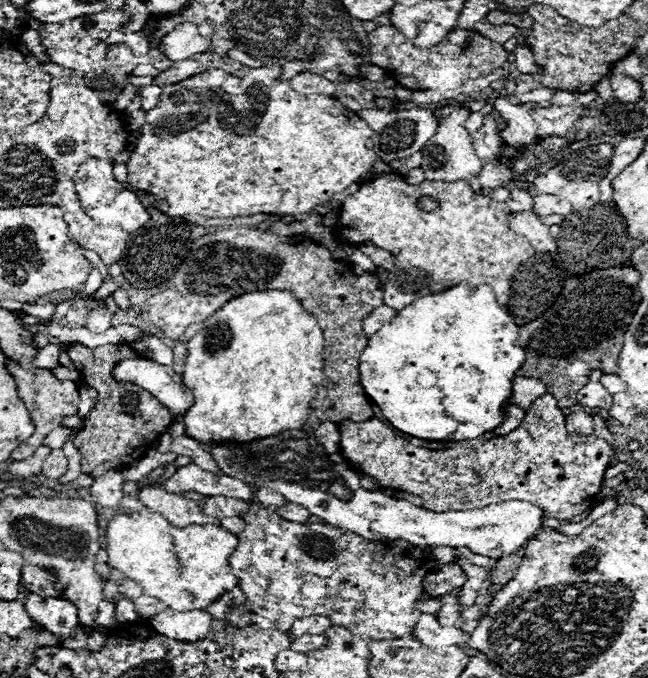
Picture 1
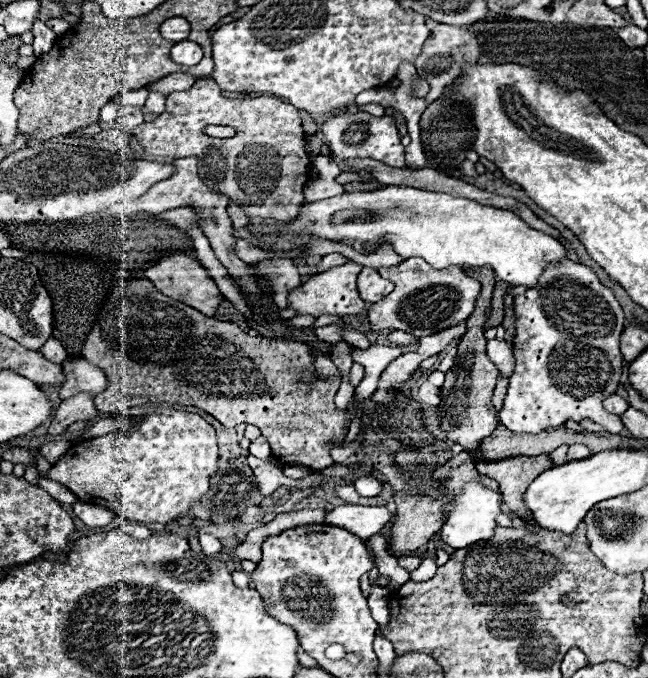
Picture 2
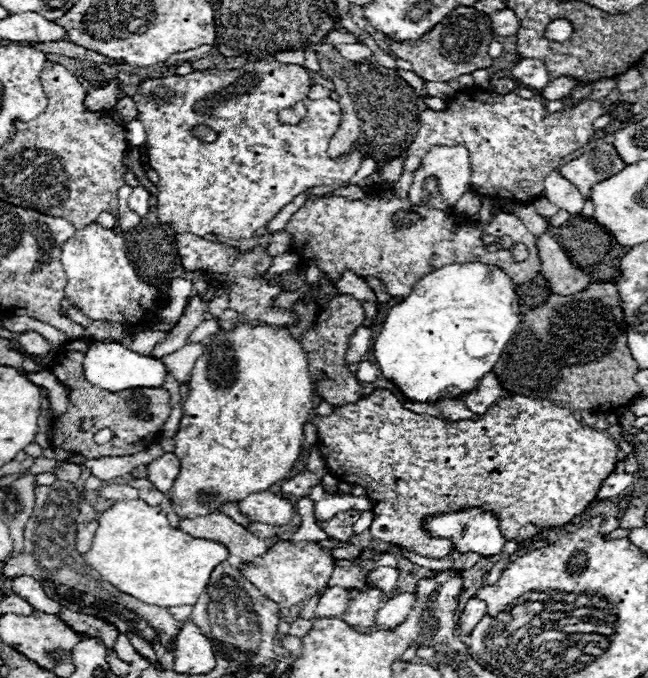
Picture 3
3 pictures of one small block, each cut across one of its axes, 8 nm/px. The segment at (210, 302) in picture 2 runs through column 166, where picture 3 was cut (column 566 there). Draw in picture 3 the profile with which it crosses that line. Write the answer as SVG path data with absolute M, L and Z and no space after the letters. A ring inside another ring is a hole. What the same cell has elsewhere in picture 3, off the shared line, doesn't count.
M548 232L538 238L538 254L542 262L542 276L548 280L552 292L560 296L570 296L590 284L588 274L572 266L564 248Z

